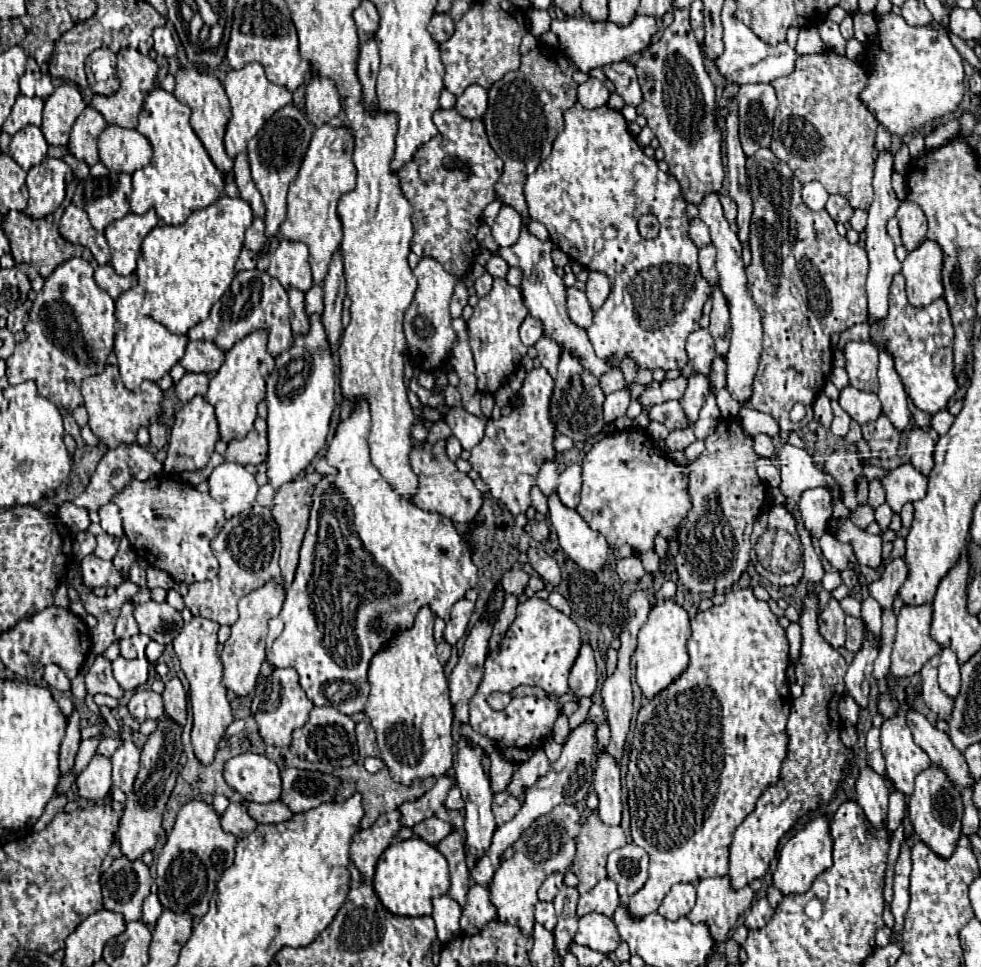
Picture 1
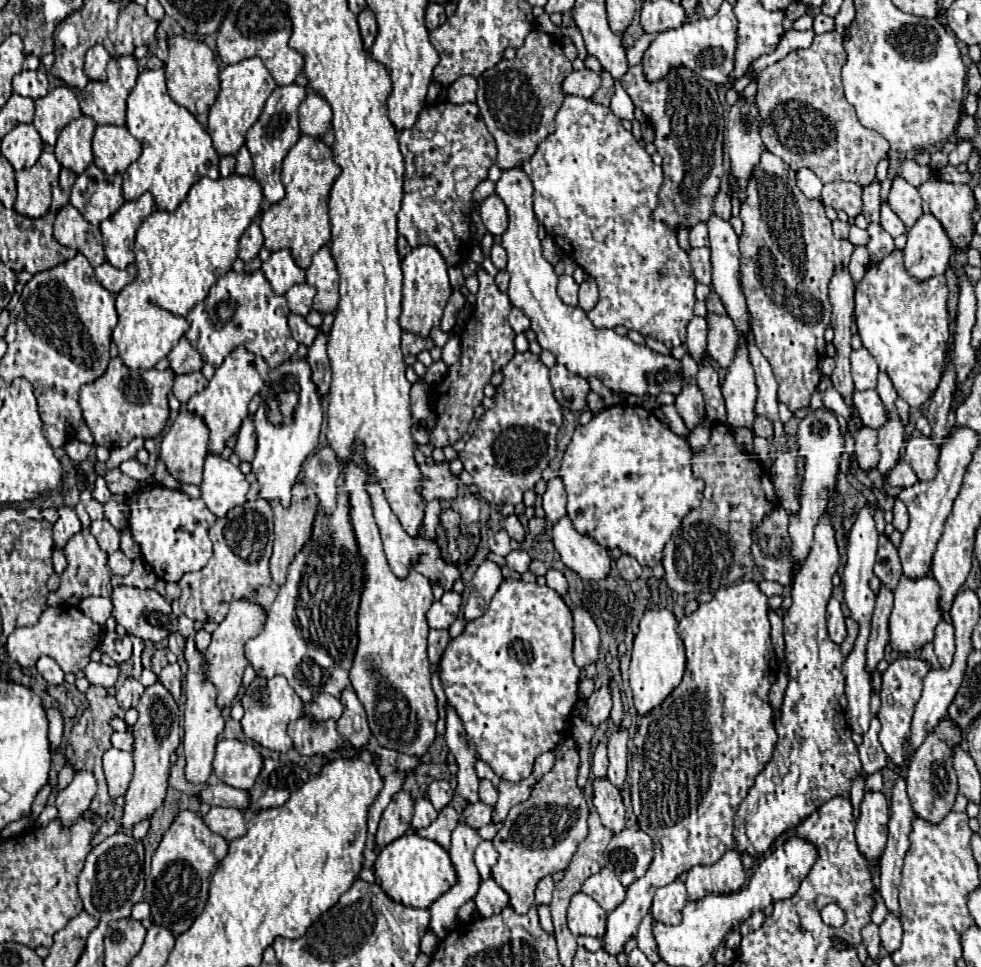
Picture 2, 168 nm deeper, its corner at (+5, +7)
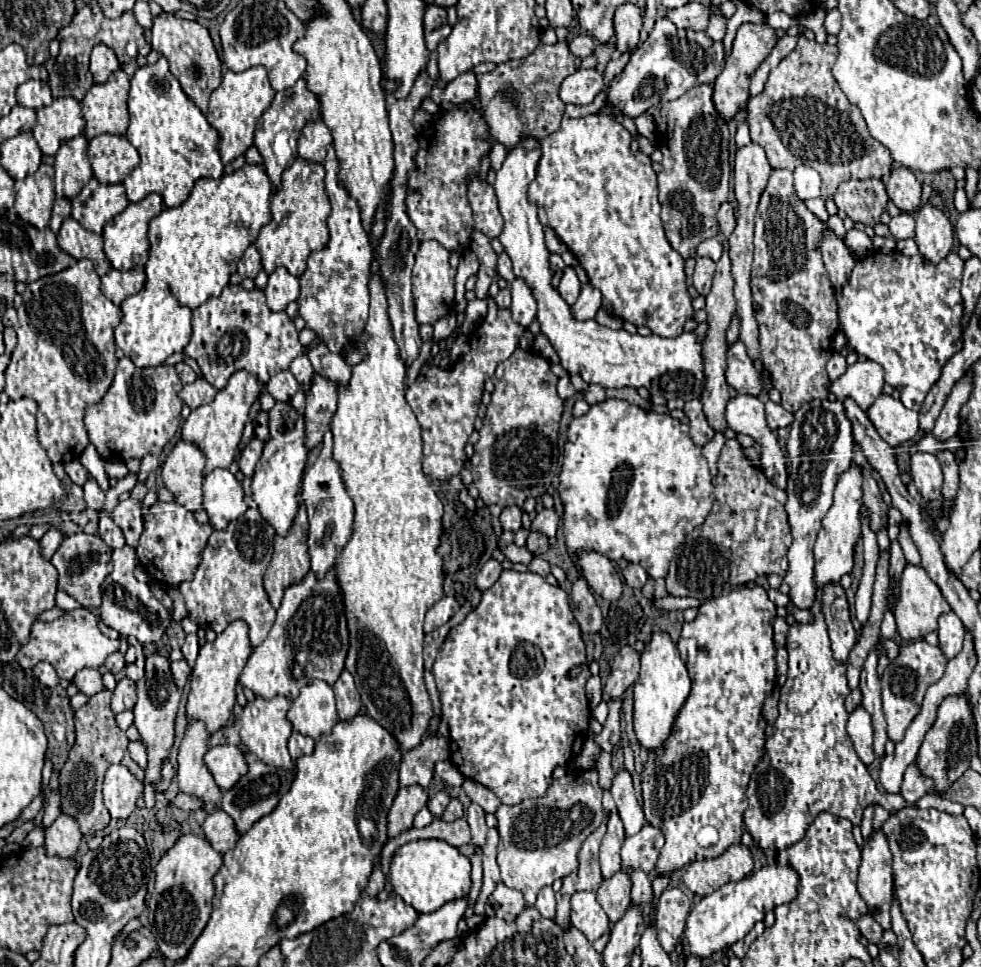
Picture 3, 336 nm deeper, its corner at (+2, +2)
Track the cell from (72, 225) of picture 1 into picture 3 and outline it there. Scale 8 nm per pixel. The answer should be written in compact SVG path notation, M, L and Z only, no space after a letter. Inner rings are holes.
M68 217L62 223L60 233L58 233L58 245L62 251L72 255L74 259L90 259L100 277L112 269L112 265L106 259L104 249L102 249L102 237L92 231L86 231L72 217Z

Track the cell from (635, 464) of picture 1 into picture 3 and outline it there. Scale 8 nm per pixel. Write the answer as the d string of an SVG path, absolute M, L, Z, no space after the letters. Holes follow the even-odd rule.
M606 399L602 403L594 403L586 415L570 421L564 443L558 495L564 503L562 525L566 549L578 569L578 579L572 583L574 615L582 633L598 633L602 625L602 613L582 575L582 569L578 567L578 555L582 551L598 551L610 561L624 557L630 563L640 563L652 579L664 577L676 547L684 543L686 535L694 527L704 523L712 509L712 475L702 451L690 437L690 427L680 419L674 419L668 413L662 415L644 411L638 405L622 399Z

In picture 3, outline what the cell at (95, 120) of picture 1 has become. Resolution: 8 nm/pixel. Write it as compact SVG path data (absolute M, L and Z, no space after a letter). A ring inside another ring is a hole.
M80 135L62 143L56 153L54 163L56 183L58 181L64 183L62 195L66 199L74 199L82 191L82 187L92 179L92 167L86 155L86 145L88 145L86 135Z

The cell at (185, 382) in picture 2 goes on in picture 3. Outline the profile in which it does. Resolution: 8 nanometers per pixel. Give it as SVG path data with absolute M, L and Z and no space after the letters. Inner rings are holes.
M196 379L194 383L184 385L178 395L180 395L180 399L182 399L190 409L198 409L200 405L210 403L216 393L218 393L218 391L216 391L208 381Z

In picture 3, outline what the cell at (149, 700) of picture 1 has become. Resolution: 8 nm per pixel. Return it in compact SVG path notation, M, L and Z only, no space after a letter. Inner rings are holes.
M128 677L118 681L116 689L112 691L112 703L110 703L114 713L122 713L134 707L134 687L136 687L134 681L130 681Z

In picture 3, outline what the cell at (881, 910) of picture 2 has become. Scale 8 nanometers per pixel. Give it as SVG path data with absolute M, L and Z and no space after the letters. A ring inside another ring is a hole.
M878 831L878 835L872 833L872 837L864 843L858 893L864 899L868 913L882 925L882 929L892 929L892 855L882 831Z

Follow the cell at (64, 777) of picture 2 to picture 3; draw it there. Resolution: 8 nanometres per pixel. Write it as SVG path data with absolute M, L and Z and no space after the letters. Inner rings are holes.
M52 791L44 803L44 817L42 817L42 827L48 829L56 817L60 815L60 793L58 791Z

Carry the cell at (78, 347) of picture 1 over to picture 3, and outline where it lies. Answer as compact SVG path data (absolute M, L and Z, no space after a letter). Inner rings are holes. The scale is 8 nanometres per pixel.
M88 259L76 261L66 271L58 275L42 277L34 283L28 283L24 291L22 315L18 317L18 325L14 327L18 333L18 345L12 351L10 365L6 369L6 387L4 393L10 399L30 397L38 403L36 413L36 429L38 441L46 449L52 463L66 463L80 459L82 451L88 447L88 433L84 429L84 413L88 405L98 403L108 387L112 385L114 371L118 359L114 355L114 327L120 323L122 311L100 291L100 277L94 271L94 265Z

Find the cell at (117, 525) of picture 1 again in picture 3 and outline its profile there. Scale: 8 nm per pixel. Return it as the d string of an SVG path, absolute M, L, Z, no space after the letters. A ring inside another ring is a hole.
M88 445L88 449L82 453L82 457L80 457L80 463L88 469L88 473L98 481L98 485L104 489L104 491L108 491L108 475L106 475L106 471L104 471L104 461L102 461L102 457L96 453L96 449L92 447L92 445Z

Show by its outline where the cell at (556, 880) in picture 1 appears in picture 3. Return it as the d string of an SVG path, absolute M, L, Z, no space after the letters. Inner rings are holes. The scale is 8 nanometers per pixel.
M544 887L544 889L538 893L538 899L536 899L534 907L540 911L542 917L554 919L554 913L556 913L556 899L554 899L552 887Z

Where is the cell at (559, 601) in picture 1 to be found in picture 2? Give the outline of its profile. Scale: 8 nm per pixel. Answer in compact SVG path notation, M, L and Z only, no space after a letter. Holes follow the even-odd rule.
M549 570L545 574L545 584L549 588L553 588L559 596L565 596L565 592L567 592L567 580L565 580L565 576L559 570Z

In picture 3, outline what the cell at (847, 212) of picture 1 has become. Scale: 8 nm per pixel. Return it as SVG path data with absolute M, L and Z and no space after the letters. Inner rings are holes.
M850 179L838 187L834 201L852 221L874 227L886 211L888 195L880 179Z

